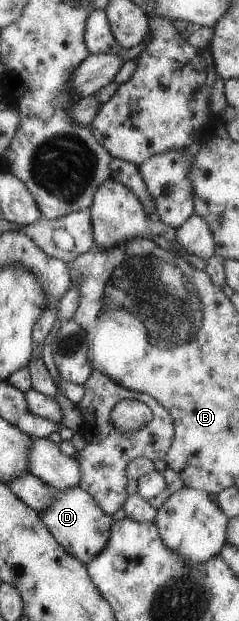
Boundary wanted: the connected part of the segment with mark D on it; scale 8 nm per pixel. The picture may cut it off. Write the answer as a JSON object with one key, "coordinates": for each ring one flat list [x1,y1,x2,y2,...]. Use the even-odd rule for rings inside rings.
{"coordinates":[[78,486,56,491,53,502,38,512,39,520,63,550,86,565,106,545,112,519]]}

